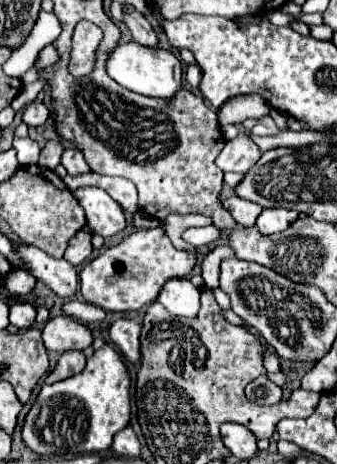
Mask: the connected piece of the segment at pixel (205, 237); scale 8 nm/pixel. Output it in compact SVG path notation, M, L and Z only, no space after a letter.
M213 225L207 227L197 227L197 229L187 229L183 233L183 239L187 243L191 243L193 247L199 247L199 245L207 245L211 241L217 241L221 238L221 232Z

